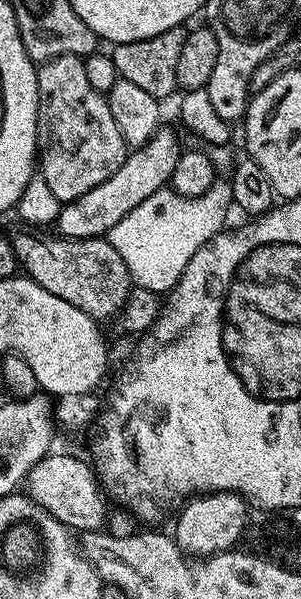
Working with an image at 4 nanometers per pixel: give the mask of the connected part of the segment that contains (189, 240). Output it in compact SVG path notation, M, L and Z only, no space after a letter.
M224 178L215 179L212 188L198 197L180 196L167 186L128 212L106 238L120 253L135 285L164 294L173 289L196 251L222 232L232 203L231 186Z

